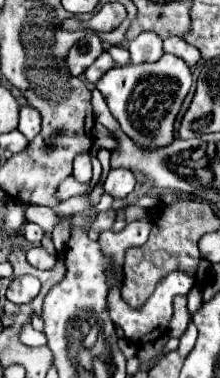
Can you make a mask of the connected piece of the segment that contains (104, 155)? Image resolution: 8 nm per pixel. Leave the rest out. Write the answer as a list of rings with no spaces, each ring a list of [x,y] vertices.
[[[101,148],[97,154],[97,158],[99,159],[102,165],[102,173],[97,182],[98,186],[103,186],[105,179],[111,169],[110,166],[110,152],[104,148]]]

